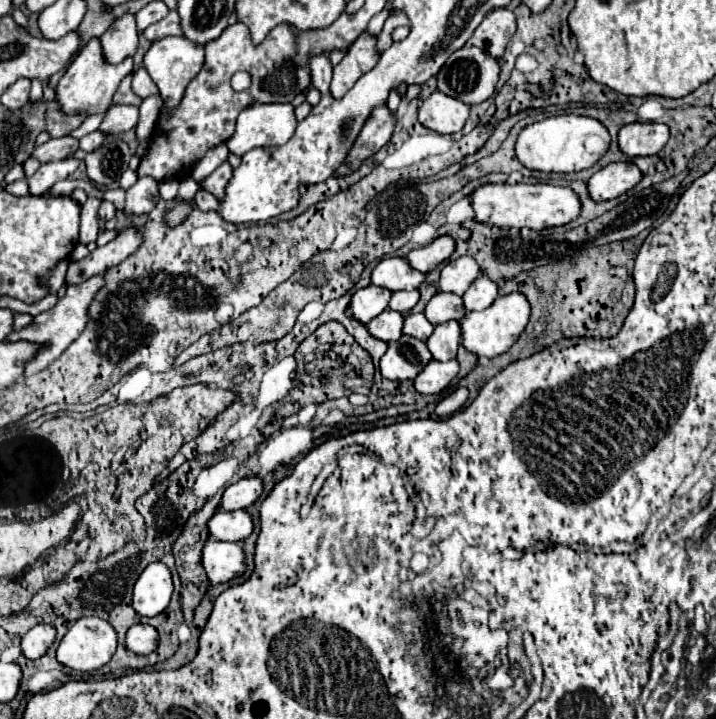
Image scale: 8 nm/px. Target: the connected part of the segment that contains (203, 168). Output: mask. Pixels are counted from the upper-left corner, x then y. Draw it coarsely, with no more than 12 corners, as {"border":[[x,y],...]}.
{"border":[[224,144],[210,148],[190,176],[200,182],[228,158]]}

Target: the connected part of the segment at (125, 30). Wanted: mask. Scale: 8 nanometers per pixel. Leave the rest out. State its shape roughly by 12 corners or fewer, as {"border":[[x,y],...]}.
{"border":[[124,14],[102,34],[104,58],[112,64],[138,46],[134,14]]}

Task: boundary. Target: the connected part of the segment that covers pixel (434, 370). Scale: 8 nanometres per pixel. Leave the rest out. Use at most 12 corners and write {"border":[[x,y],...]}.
{"border":[[430,360],[416,376],[420,394],[442,392],[460,366]]}

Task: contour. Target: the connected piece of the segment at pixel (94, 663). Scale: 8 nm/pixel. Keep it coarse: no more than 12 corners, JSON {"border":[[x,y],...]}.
{"border":[[78,618],[60,640],[60,664],[90,672],[116,652],[114,628]]}

